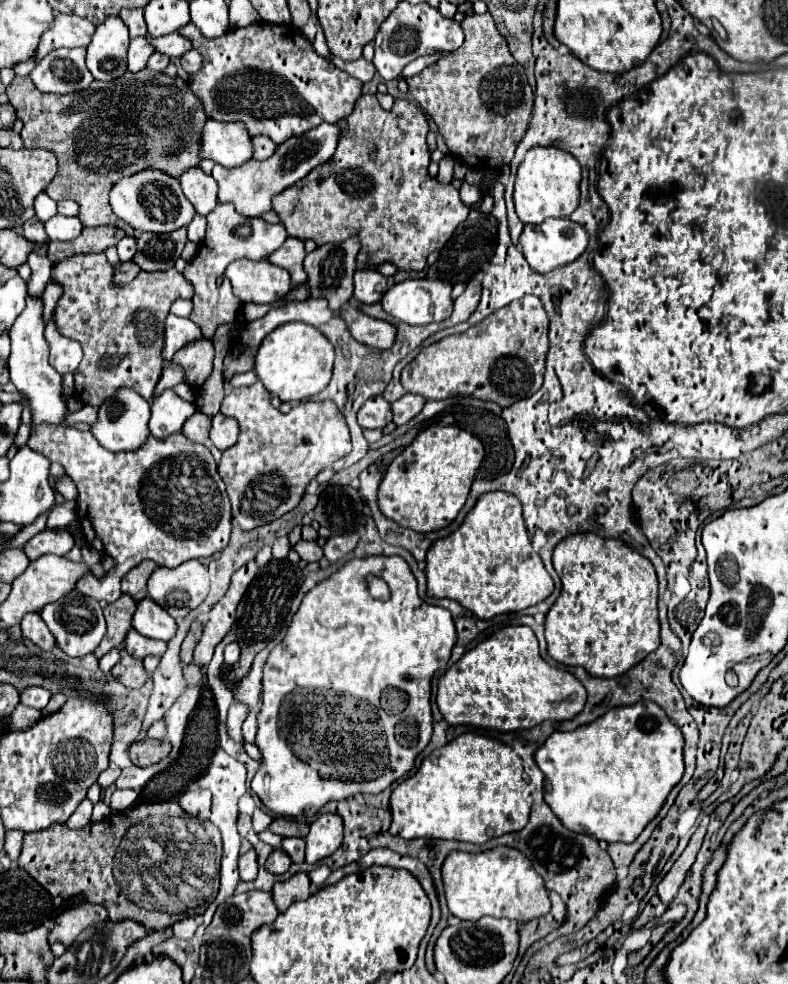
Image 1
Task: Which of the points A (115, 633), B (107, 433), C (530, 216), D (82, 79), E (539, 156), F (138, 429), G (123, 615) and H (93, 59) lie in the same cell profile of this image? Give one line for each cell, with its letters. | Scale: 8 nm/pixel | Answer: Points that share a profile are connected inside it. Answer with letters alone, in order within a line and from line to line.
A G
B F
C E
D
H

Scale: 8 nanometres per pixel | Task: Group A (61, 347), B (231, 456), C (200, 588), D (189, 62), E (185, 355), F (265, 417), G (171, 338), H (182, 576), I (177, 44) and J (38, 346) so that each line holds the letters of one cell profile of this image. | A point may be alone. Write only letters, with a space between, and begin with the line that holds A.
A
B F
C H
D
E
G
I
J

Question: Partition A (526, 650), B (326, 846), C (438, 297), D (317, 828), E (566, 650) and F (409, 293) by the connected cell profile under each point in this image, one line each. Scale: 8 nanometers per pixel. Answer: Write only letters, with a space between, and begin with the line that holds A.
A
B D
C F
E

